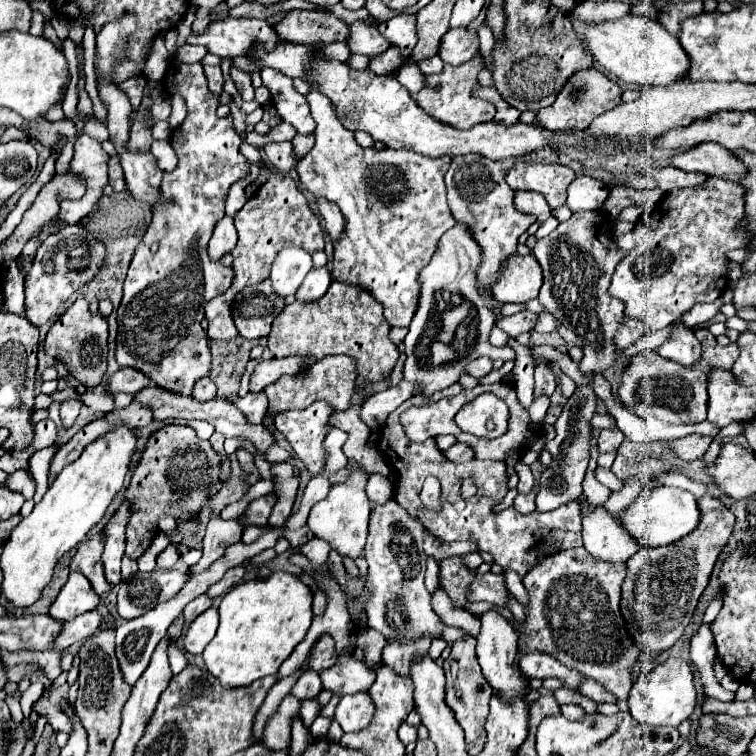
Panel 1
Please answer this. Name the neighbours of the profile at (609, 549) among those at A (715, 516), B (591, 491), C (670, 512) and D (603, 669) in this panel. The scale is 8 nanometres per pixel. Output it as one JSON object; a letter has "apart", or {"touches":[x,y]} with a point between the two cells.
{"A":{"touches":[633,554]},"B":{"touches":[591,503]},"C":{"touches":[626,532]},"D":{"touches":[601,559]}}

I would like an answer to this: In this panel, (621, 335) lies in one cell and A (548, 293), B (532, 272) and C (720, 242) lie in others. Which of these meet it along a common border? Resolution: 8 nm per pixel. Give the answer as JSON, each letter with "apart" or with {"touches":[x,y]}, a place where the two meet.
{"A":{"touches":[614,333]},"B":"apart","C":{"touches":[638,318]}}

